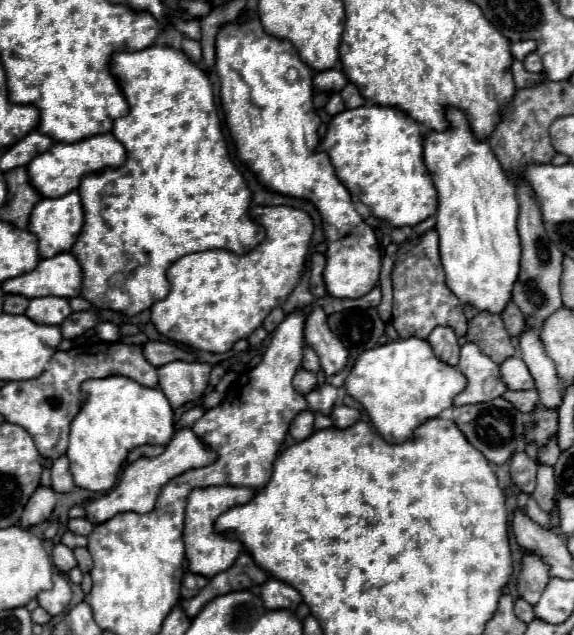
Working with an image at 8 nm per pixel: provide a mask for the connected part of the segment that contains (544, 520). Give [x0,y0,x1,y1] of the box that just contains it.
[526,498,550,528]

